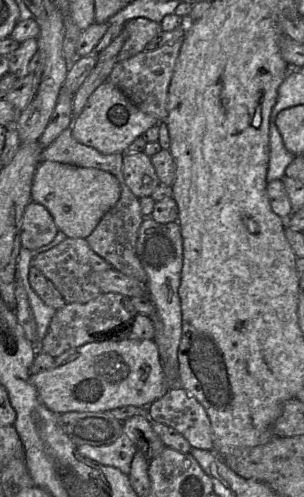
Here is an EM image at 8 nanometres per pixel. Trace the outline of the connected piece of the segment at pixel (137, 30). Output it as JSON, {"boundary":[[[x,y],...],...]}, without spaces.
{"boundary":[[[136,18],[126,22],[123,30],[127,31],[127,39],[116,55],[117,63],[144,51],[145,46],[161,32],[161,26],[147,18]]]}

